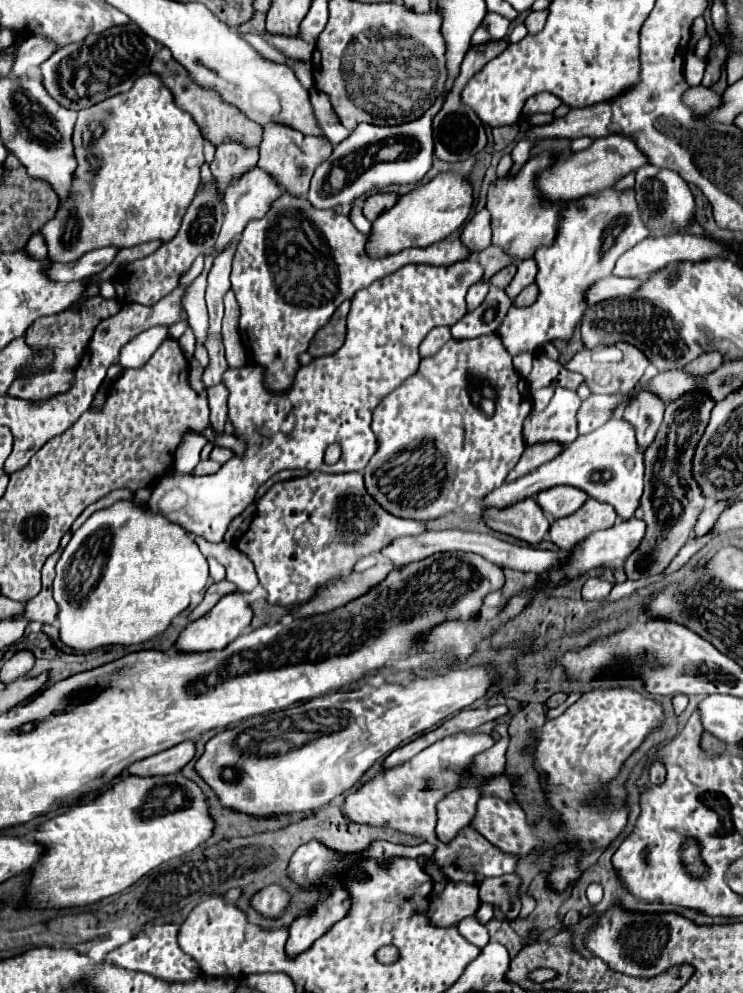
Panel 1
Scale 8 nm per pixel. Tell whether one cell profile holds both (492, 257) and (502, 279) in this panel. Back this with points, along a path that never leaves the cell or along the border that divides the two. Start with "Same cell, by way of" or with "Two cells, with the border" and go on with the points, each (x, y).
Two cells, with the border (489, 282), (490, 277), (492, 277), (492, 275), (494, 275), (494, 273), (497, 272), (497, 270), (499, 270), (499, 268), (504, 268), (514, 263)

